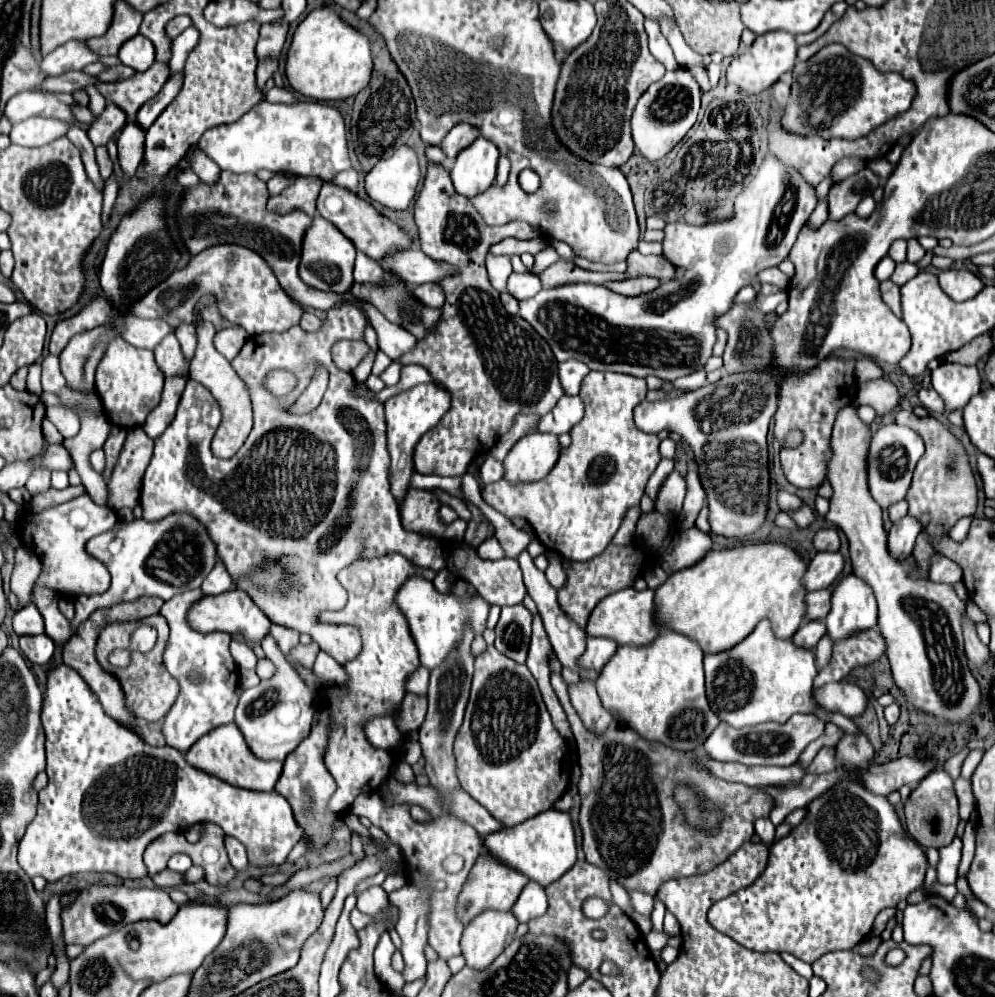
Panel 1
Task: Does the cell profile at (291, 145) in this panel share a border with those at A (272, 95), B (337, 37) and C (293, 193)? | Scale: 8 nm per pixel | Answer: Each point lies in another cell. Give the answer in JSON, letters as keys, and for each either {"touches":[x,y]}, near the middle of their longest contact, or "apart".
{"A":{"touches":[279,102]},"B":{"touches":[319,101]},"C":{"touches":[310,176]}}

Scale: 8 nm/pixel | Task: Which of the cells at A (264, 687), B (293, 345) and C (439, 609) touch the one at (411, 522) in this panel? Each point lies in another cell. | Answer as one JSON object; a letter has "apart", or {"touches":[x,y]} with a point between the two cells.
{"A":"apart","B":{"touches":[405,526]},"C":"apart"}

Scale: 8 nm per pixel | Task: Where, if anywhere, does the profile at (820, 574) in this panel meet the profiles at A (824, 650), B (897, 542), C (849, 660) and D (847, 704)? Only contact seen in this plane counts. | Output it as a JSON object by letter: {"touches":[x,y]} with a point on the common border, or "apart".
{"A":"apart","B":"apart","C":"apart","D":"apart"}

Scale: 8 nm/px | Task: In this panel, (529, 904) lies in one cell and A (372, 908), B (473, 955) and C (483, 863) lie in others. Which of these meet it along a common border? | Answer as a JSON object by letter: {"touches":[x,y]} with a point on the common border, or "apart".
{"A":"apart","B":{"touches":[515,916]},"C":{"touches":[519,895]}}

